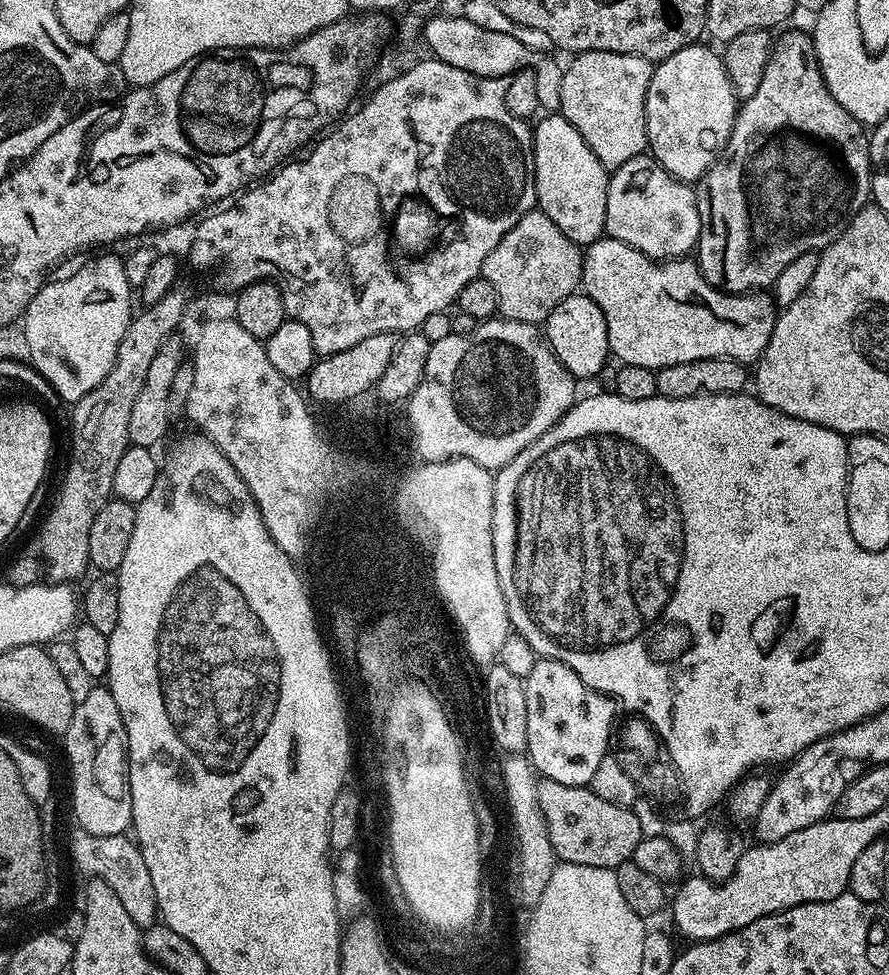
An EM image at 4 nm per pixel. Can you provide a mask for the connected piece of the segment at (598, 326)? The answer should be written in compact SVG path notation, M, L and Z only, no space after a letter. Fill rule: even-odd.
M573 294L558 302L542 325L542 335L559 358L560 365L577 381L583 382L598 375L604 363L610 360L606 318L602 318L602 310L598 310L596 303L583 294Z

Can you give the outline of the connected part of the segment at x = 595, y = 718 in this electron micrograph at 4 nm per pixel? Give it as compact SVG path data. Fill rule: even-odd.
M537 659L534 670L523 681L526 694L526 749L527 759L543 779L560 782L567 788L583 788L591 785L598 762L609 755L608 739L612 736L613 701L603 692L596 692L570 666L557 660Z

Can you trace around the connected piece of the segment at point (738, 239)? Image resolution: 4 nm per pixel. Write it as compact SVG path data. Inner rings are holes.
M807 31L804 32L788 32L780 41L778 39L771 45L771 52L769 54L768 61L765 64L765 73L762 74L762 80L758 85L758 90L752 94L748 100L743 101L739 105L738 111L736 113L736 121L732 127L732 133L730 138L726 142L723 152L720 153L715 164L708 169L706 173L706 181L708 180L708 204L706 200L707 212L700 217L700 243L698 245L698 263L700 266L700 273L708 279L709 284L729 293L729 294L745 294L751 293L757 290L768 290L775 285L778 274L782 274L782 270L786 270L786 266L790 266L790 262L794 262L794 258L798 258L798 254L806 254L807 252L820 252L821 250L828 247L829 244L832 244L836 239L840 237L842 233L846 230L846 226L852 219L859 214L860 209L865 207L869 203L870 197L872 195L872 159L868 153L868 146L870 143L869 133L866 131L865 125L860 124L855 120L853 116L844 109L835 98L830 94L830 90L824 84L824 79L820 73L819 68L816 66L814 59L814 53L812 50L812 42Z

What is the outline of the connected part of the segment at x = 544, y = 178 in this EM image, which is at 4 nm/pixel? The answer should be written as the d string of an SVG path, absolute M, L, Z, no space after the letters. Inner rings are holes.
M543 116L535 121L537 124L534 124L532 142L539 211L547 214L550 222L554 222L554 226L558 226L558 230L562 230L570 242L581 246L593 244L605 235L609 169L604 168L598 158L594 158L594 150L586 146L582 134L570 126L565 116Z

